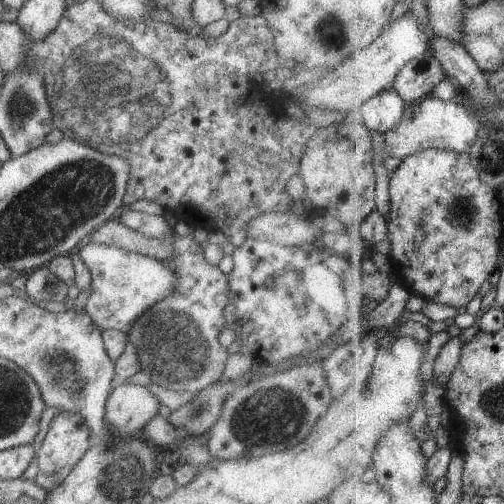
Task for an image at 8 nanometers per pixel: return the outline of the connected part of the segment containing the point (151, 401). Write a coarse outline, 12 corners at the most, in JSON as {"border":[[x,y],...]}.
{"border":[[121,383],[107,396],[105,424],[133,437],[158,415],[146,387]]}

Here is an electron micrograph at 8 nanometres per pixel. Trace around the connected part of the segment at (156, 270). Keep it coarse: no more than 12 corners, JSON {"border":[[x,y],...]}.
{"border":[[102,243],[77,254],[100,330],[131,322],[174,292],[159,260]]}

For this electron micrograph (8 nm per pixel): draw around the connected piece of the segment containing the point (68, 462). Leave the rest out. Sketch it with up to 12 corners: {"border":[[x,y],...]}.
{"border":[[57,413],[35,455],[35,484],[61,484],[89,450],[80,415]]}

